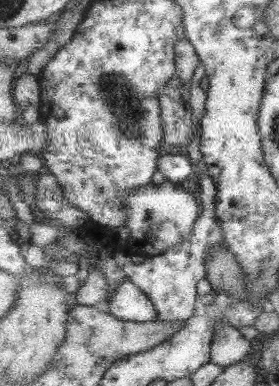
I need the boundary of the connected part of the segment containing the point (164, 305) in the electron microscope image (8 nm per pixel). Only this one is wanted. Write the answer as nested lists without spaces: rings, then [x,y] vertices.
[[[198,172],[197,185],[200,189],[202,214],[193,235],[189,239],[177,244],[177,247],[169,249],[168,252],[160,256],[153,256],[153,259],[146,259],[141,264],[131,262],[131,253],[127,248],[119,249],[114,258],[119,267],[126,273],[129,281],[139,286],[155,304],[157,308],[157,320],[165,323],[187,322],[195,314],[195,304],[197,304],[197,282],[207,279],[208,276],[208,256],[213,249],[227,249],[229,244],[225,240],[225,232],[221,226],[221,220],[217,217],[217,189],[213,177],[208,173]]]

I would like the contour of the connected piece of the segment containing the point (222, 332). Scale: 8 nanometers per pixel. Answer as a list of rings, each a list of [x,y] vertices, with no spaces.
[[[220,323],[212,340],[211,360],[227,367],[247,356],[251,352],[251,342],[241,334],[241,330]]]

